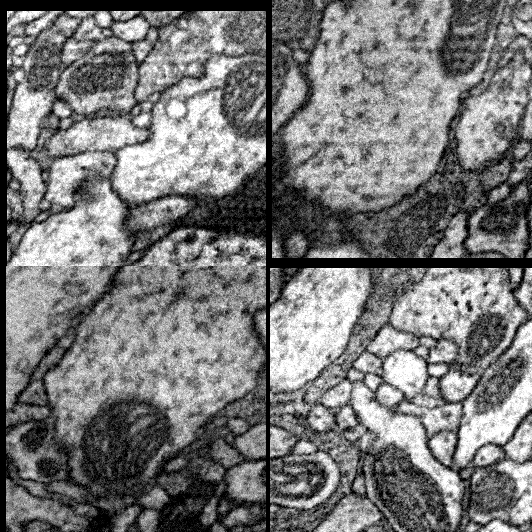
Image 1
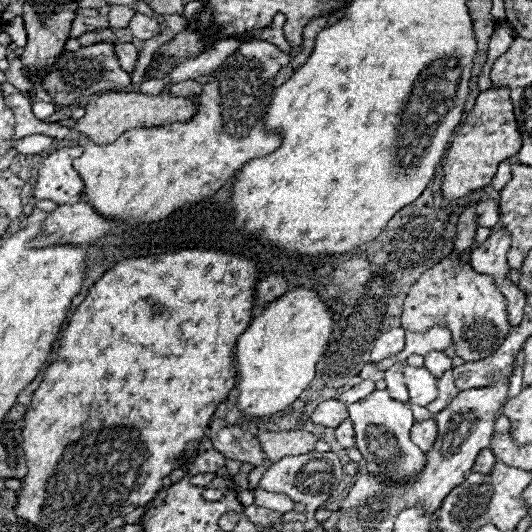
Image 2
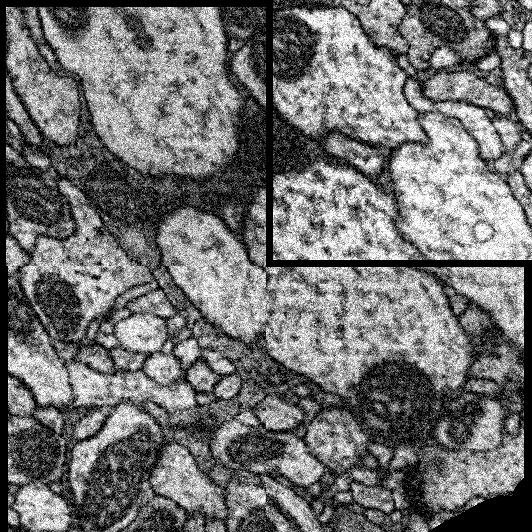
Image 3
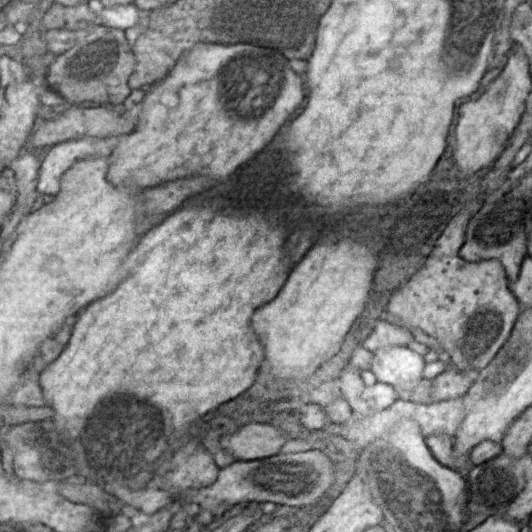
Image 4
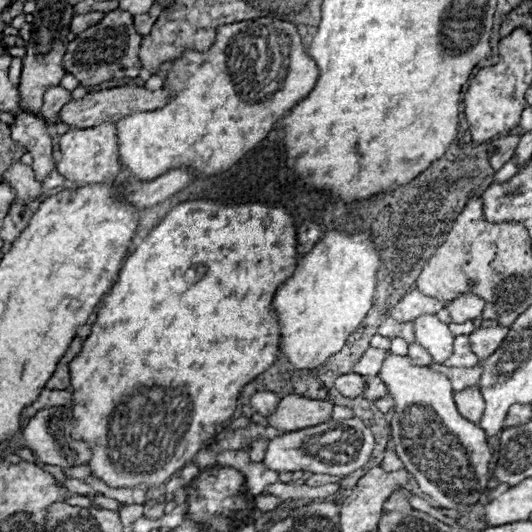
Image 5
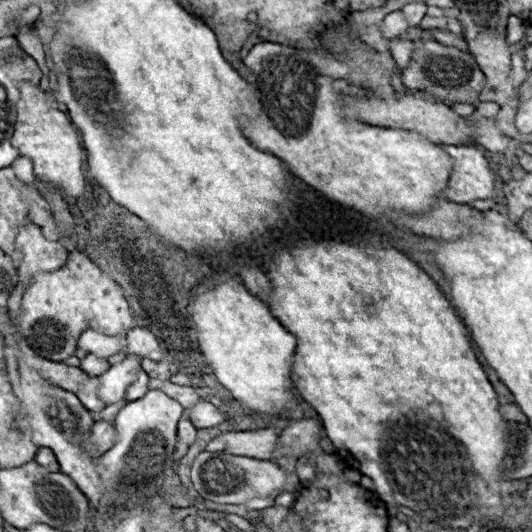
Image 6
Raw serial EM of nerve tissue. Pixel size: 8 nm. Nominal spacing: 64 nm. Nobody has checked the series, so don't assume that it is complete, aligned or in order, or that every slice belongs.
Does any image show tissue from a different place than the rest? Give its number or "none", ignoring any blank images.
none

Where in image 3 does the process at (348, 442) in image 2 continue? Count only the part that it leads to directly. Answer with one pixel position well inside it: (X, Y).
(198, 377)

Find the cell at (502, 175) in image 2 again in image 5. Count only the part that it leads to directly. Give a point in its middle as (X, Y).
(528, 120)

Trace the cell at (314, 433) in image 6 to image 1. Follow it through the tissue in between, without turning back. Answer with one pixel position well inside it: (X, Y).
(237, 426)

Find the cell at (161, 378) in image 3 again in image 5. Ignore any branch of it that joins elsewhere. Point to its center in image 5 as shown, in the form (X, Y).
(420, 356)

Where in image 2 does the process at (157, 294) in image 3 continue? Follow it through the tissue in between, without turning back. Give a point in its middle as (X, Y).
(391, 343)

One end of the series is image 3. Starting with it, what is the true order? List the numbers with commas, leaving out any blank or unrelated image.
3, 4, 1, 5, 6, 2

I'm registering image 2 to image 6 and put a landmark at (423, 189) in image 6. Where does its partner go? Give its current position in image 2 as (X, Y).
(108, 189)

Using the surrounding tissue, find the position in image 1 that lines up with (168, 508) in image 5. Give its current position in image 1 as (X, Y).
(135, 529)

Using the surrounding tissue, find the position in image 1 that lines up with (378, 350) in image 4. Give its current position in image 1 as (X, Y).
(381, 352)

